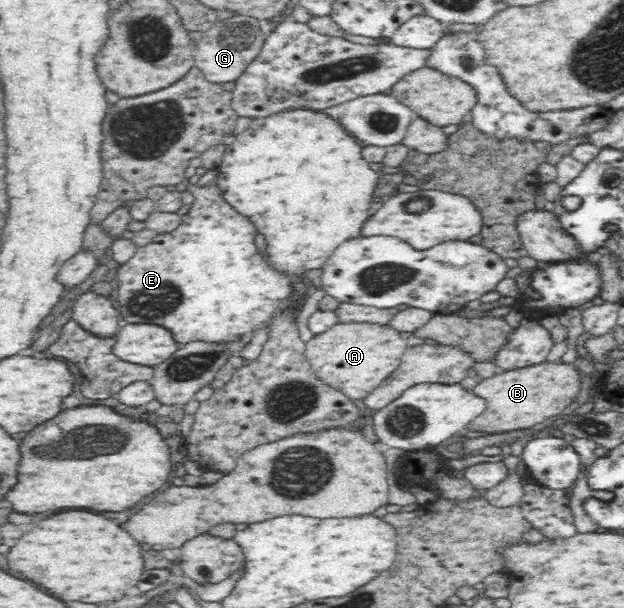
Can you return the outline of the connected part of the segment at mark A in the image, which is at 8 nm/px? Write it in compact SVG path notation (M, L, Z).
M338 323L305 343L304 359L318 379L356 401L372 393L398 369L408 348L406 336L390 325Z

